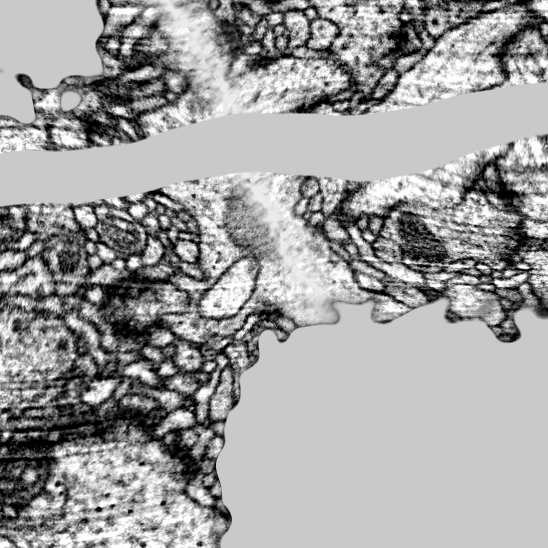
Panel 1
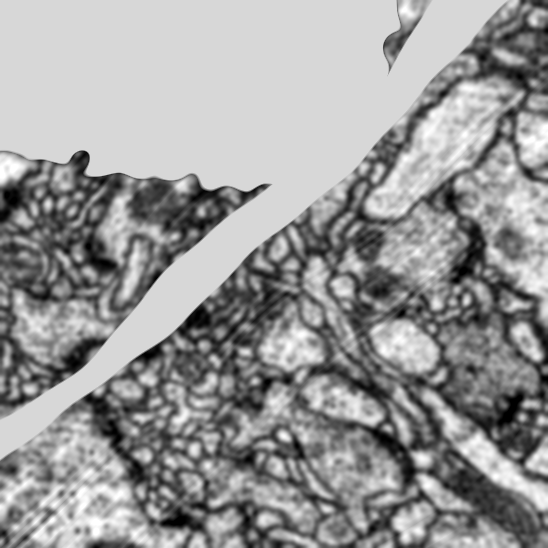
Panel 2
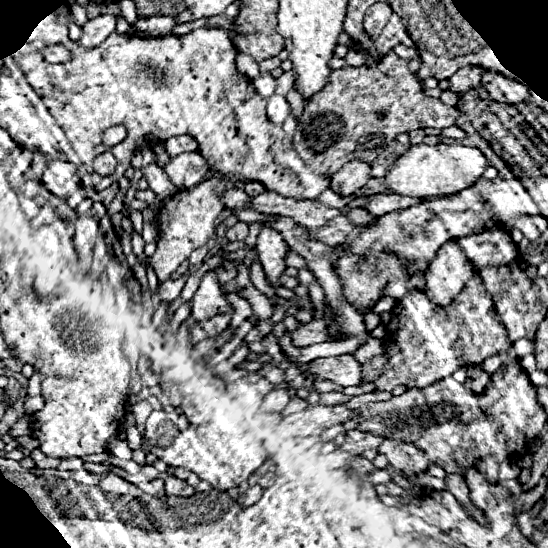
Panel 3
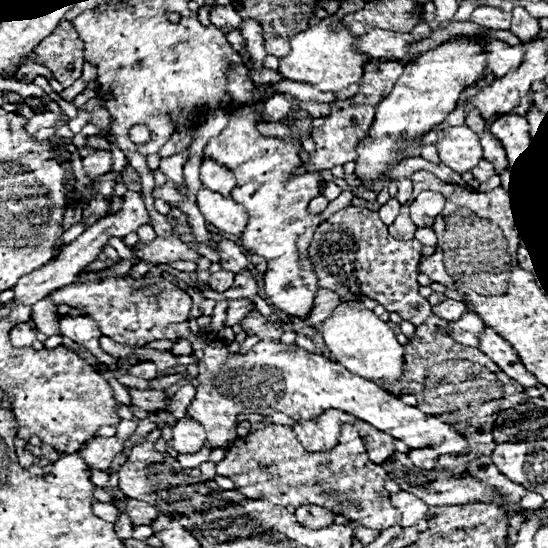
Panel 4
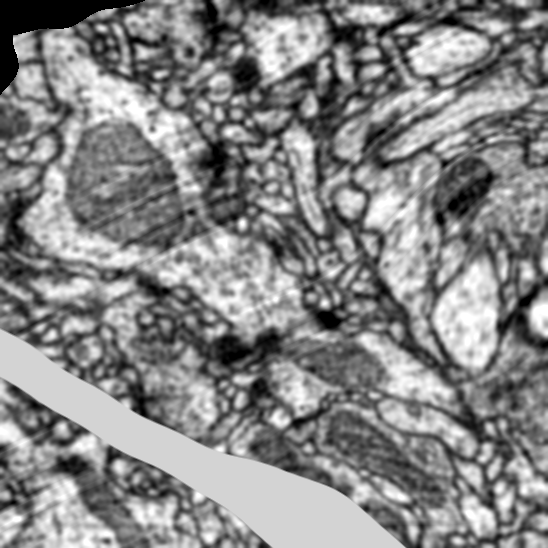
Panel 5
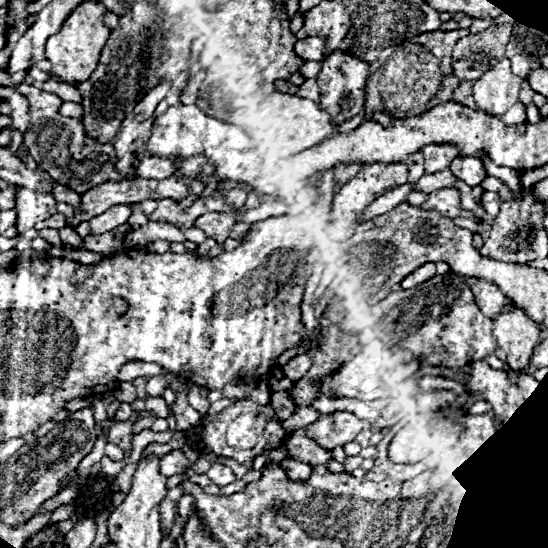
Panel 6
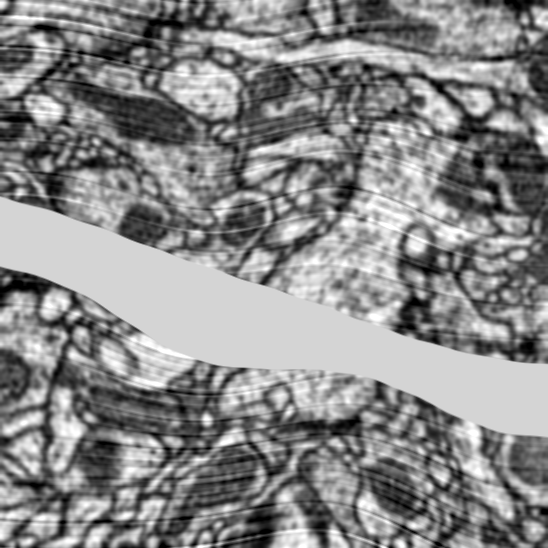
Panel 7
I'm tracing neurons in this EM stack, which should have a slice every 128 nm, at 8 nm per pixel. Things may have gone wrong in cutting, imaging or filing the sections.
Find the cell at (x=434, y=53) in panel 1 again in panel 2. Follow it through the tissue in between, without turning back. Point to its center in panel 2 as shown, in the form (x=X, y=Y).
(x=450, y=139)

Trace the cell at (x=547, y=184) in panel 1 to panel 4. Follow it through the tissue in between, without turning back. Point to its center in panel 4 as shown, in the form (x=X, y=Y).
(x=477, y=236)

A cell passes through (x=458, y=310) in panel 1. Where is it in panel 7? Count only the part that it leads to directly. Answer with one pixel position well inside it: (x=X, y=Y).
(x=241, y=223)

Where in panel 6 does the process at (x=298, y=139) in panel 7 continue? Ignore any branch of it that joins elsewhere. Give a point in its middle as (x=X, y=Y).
(x=131, y=142)

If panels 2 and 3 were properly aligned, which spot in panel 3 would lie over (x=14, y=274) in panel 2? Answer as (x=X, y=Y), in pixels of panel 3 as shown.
(x=163, y=445)

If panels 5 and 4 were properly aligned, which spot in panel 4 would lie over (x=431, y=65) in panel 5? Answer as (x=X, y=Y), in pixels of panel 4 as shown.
(x=299, y=89)

